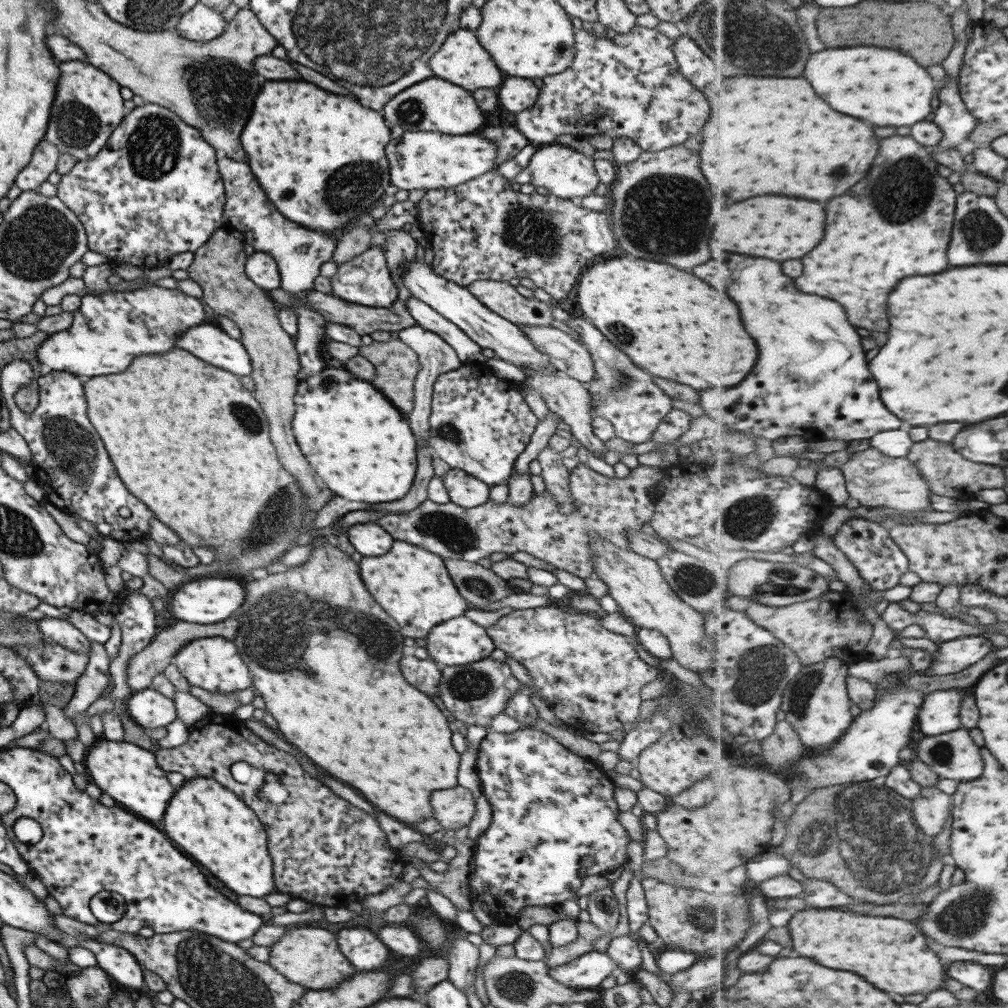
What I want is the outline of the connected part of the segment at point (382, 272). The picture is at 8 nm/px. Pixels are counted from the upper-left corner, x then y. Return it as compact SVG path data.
M369 246L362 254L354 256L347 262L337 264L337 269L330 278L331 295L353 304L387 308L395 302L398 295L397 287L386 267L384 248Z

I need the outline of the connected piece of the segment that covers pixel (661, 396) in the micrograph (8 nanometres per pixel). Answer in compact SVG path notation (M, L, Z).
M571 316L564 324L572 332L577 332L578 340L590 354L595 376L588 382L587 390L594 404L595 415L607 419L616 436L626 443L641 444L650 440L653 431L672 408L670 396L661 392L653 384L653 378L637 368L625 354L605 342L603 334L585 319Z

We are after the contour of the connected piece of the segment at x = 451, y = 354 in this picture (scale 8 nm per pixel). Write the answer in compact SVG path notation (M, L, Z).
M417 325L399 330L398 339L413 350L420 366L414 376L413 406L409 412L409 428L417 440L427 442L432 384L438 374L459 368L463 363L458 359L457 353L440 336Z

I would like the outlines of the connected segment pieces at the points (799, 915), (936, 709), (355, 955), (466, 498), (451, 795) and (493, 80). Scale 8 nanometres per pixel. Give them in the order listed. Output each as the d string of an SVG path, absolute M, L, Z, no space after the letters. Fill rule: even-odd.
M808 906L797 911L787 927L791 928L789 942L799 956L827 964L827 968L847 968L849 972L859 972L885 992L927 995L944 984L943 960L937 956L935 946L928 937L925 938L922 929L907 919L863 916L833 907L818 909Z
M961 688L928 693L919 713L919 730L927 736L939 736L957 730L961 726L959 708L965 696L967 692Z
M347 928L337 932L337 946L341 954L357 970L375 970L389 962L389 949L363 928Z
M450 468L441 479L450 501L457 506L473 508L488 499L490 486L465 471Z
M455 785L445 790L435 790L429 796L432 817L444 830L457 830L473 816L475 798L470 790Z
M457 29L448 35L443 35L443 37L444 41L439 46L439 50L429 60L432 77L443 78L451 84L457 84L457 86L465 88L465 90L495 88L495 86L501 84L501 72L497 70L493 60L487 56L487 52L479 46L473 32L467 32L467 29Z

